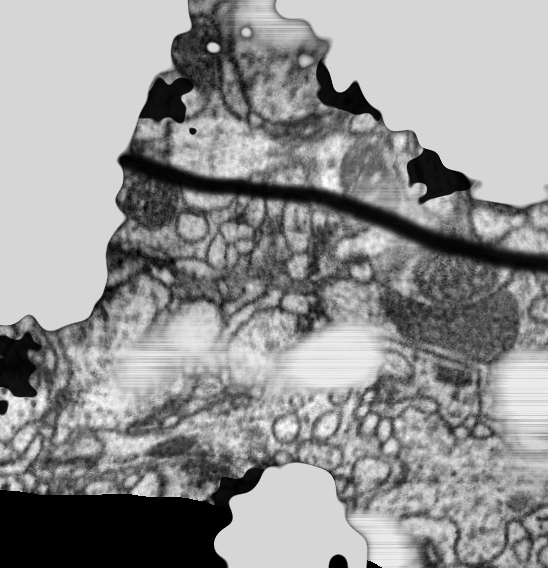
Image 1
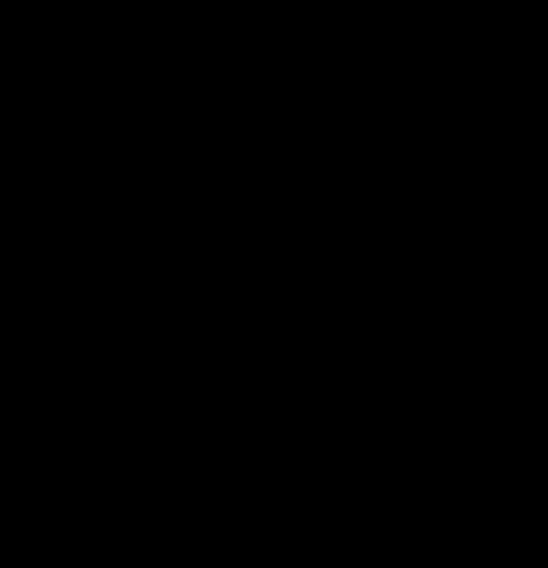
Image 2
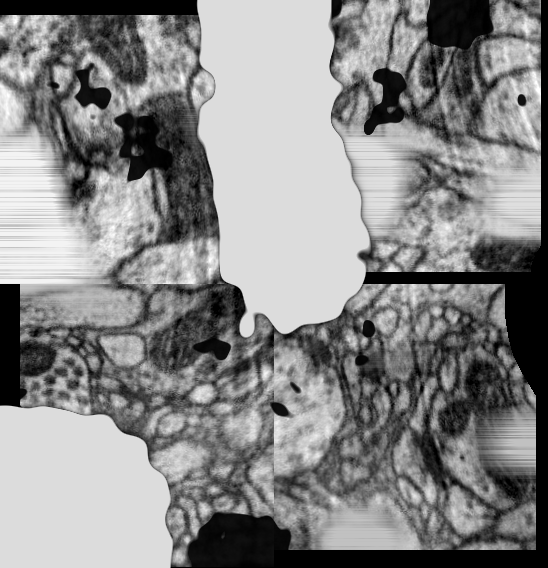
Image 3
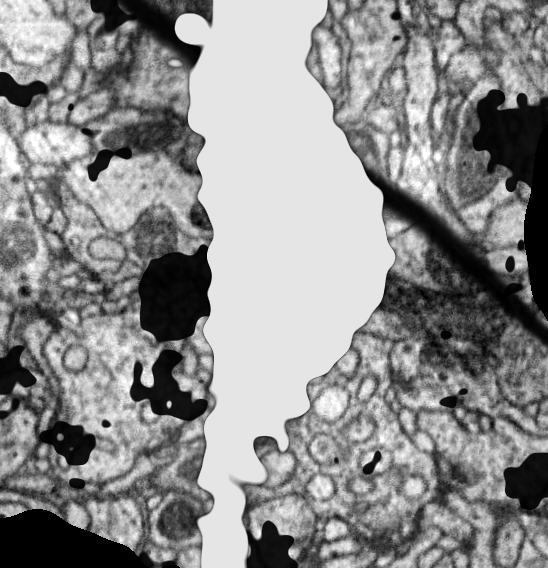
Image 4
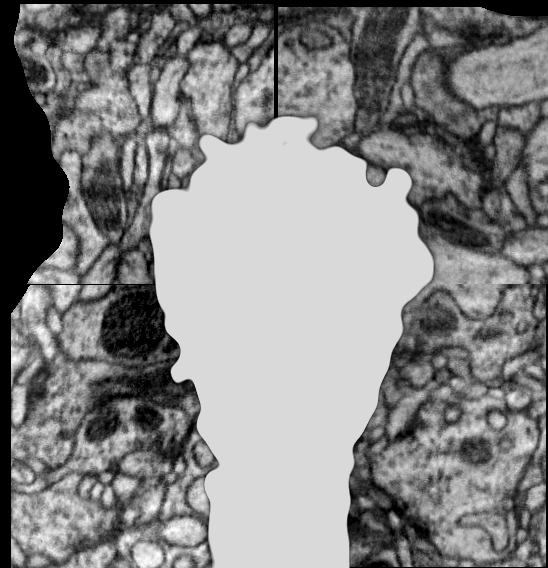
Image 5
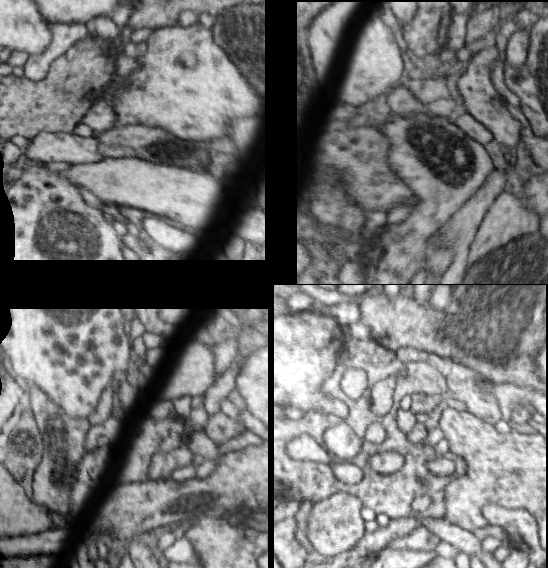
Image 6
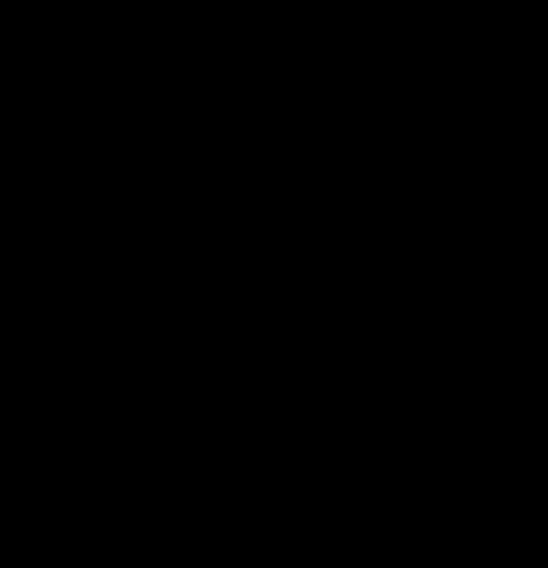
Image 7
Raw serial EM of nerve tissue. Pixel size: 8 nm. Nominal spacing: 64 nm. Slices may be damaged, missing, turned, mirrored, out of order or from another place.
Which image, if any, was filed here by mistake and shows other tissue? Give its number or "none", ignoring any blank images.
none

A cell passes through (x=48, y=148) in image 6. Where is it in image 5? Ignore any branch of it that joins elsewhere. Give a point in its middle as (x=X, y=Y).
(x=536, y=245)

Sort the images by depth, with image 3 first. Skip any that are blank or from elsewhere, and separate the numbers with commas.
3, 6, 1, 4, 5

